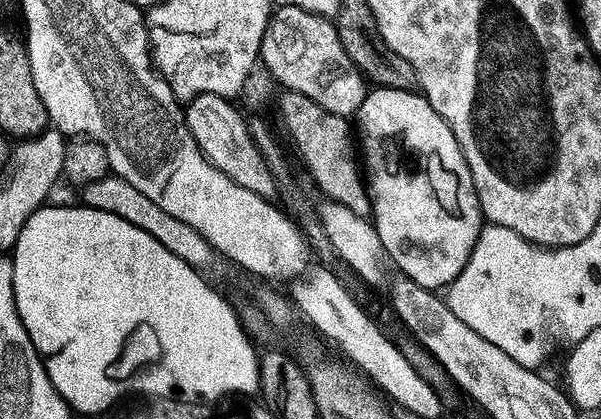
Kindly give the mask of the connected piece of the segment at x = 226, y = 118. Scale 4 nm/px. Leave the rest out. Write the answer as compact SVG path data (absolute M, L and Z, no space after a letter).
M212 93L197 95L185 105L187 126L193 137L197 139L197 145L201 147L203 154L215 167L225 171L225 175L229 175L233 183L241 183L241 187L262 197L274 198L276 196L275 181L269 167L266 166L265 159L262 158L257 143L253 141L253 135L250 134L247 126L248 118L239 114L231 105L234 104L221 95Z

